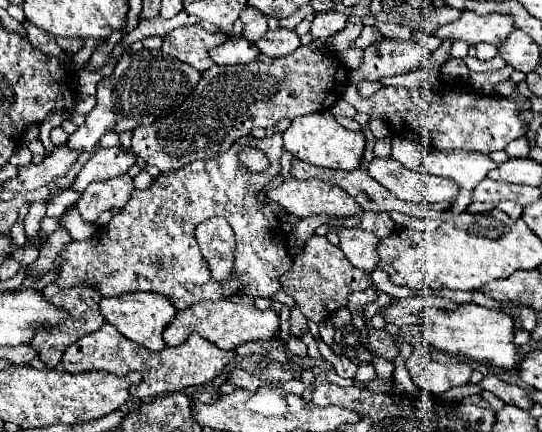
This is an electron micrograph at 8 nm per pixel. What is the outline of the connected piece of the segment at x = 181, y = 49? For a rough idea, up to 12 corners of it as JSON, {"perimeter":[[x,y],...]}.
{"perimeter":[[193,27],[193,37],[165,37],[161,49],[197,71],[215,65],[209,49],[227,37]]}

